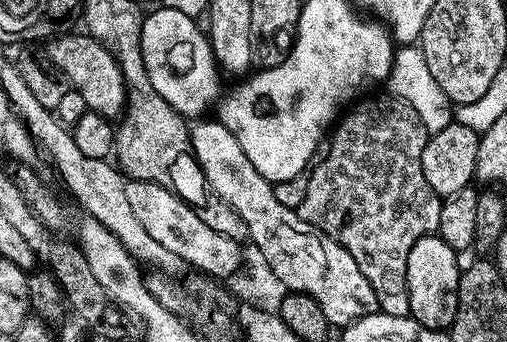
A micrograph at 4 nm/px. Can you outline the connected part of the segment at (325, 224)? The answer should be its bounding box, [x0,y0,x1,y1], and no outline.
[296,96,442,317]

